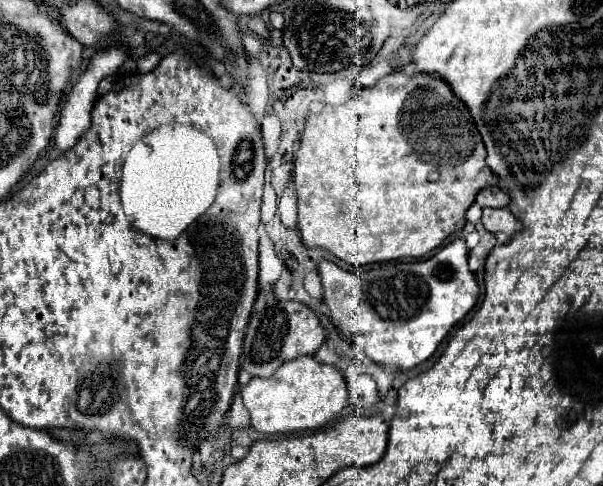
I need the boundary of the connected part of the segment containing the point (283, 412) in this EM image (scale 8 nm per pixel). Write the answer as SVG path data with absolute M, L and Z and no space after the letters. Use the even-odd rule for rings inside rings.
M304 356L304 358L296 358L292 362L284 362L270 378L252 378L240 392L244 408L250 414L250 426L258 432L266 432L266 434L294 434L298 430L316 430L326 426L328 422L332 422L340 410L348 404L348 388L346 388L346 380L344 374L338 372L338 368L330 366L330 364L322 364L318 362L314 356Z

